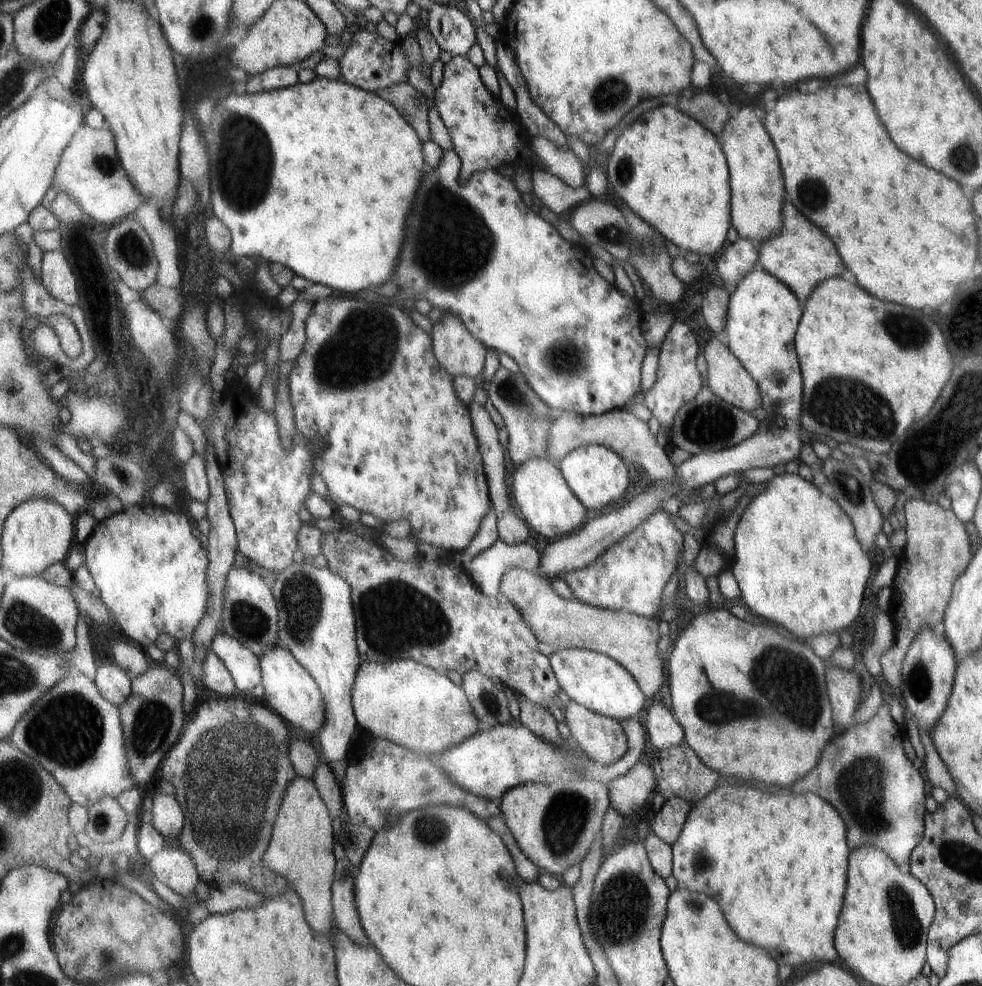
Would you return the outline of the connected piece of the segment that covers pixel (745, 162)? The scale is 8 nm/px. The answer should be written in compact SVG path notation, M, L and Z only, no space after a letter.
M745 107L736 117L730 116L721 143L731 168L732 226L740 238L758 246L782 230L782 209L787 197L777 150L756 113Z

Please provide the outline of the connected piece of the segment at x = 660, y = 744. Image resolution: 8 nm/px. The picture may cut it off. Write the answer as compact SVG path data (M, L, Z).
M657 700L647 714L647 733L651 742L661 751L679 747L687 740L684 726L663 702Z

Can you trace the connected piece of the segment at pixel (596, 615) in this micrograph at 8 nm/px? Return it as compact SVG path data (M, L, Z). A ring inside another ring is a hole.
M511 568L505 572L501 592L514 601L542 642L556 650L592 649L611 656L630 669L648 697L658 699L666 684L666 662L659 647L662 636L659 620L627 610L595 607L580 599L562 598L552 588L553 581L541 572Z

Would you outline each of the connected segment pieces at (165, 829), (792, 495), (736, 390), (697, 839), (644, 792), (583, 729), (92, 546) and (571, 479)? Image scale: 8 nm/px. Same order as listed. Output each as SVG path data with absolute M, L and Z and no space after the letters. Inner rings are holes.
M159 790L154 796L154 824L160 829L163 838L176 843L178 834L184 828L186 813L180 801L174 795L163 794Z
M783 473L767 482L766 491L752 499L735 528L735 554L730 564L744 604L758 616L784 626L792 636L806 642L812 637L840 633L860 616L865 602L872 562L856 538L850 517L828 496L800 475Z
M712 338L704 346L704 358L708 372L705 384L715 395L749 413L761 406L754 377L740 364L731 349Z
M720 784L702 800L694 804L690 818L685 824L680 840L673 845L675 854L675 876L678 882L693 891L704 893L712 897L723 911L723 915L728 918L728 924L744 936L748 944L756 944L760 948L770 950L770 954L776 959L774 950L780 954L780 964L786 963L792 966L808 962L838 962L839 954L834 944L834 933L837 927L837 920L843 907L843 898L846 892L846 856L850 854L850 848L846 844L846 826L838 812L820 796L816 794L794 794L788 790L758 790L758 788L748 788L740 784Z
M640 763L627 775L613 780L611 788L612 807L620 816L634 816L656 791L656 774L648 765Z
M567 698L562 705L566 723L572 732L572 740L588 754L590 759L611 765L621 761L628 754L629 738L622 721L594 712L572 699Z
M147 502L141 507L130 507L114 513L110 518L97 522L92 535L86 540L86 564L101 591L109 610L113 612L120 630L129 640L145 649L166 632L178 642L193 640L201 620L207 615L211 603L208 575L210 557L200 539L192 532L190 518L182 512L174 512Z
M604 445L578 448L560 463L568 484L588 510L602 510L626 495L632 484L632 472L620 453Z

